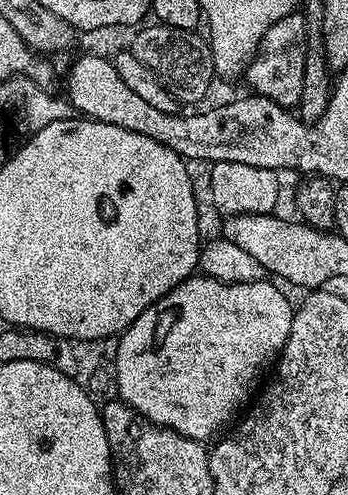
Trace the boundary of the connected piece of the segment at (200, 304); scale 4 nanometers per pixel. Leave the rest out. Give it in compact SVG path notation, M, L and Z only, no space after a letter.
M190 276L175 288L171 288L171 292L167 292L158 302L146 308L116 339L117 355L113 358L113 378L117 381L116 397L120 401L127 403L131 408L135 408L135 412L139 412L147 420L151 420L160 426L171 428L188 438L209 440L212 434L218 433L217 435L220 435L226 429L224 426L229 421L232 423L242 413L241 405L249 397L251 397L250 399L254 397L255 391L262 385L261 377L264 376L265 369L268 366L270 369L277 359L281 357L281 349L285 347L285 341L291 332L291 320L295 309L294 303L289 303L289 298L280 290L280 288L282 289L280 285L277 285L277 287L272 286L272 284L277 285L269 280L260 282L220 282L214 278L204 276Z

